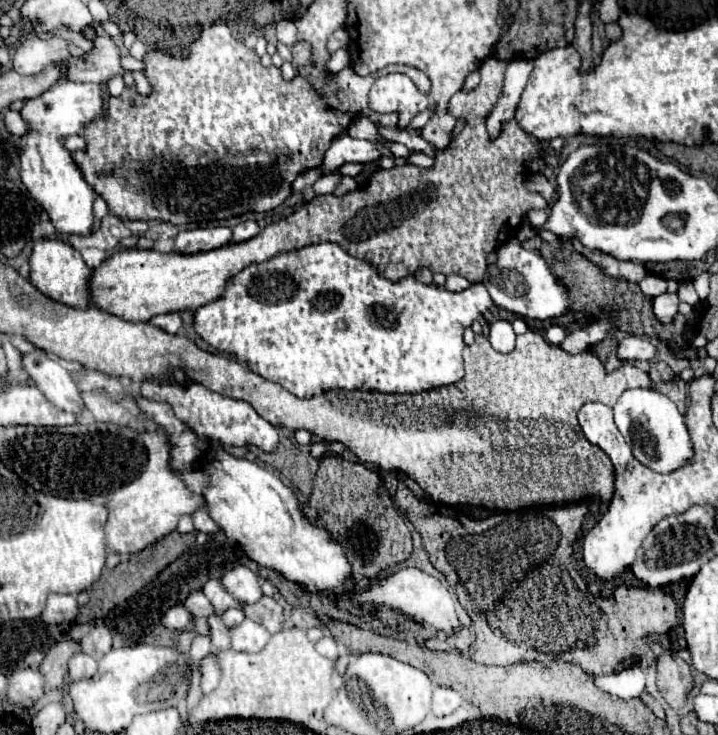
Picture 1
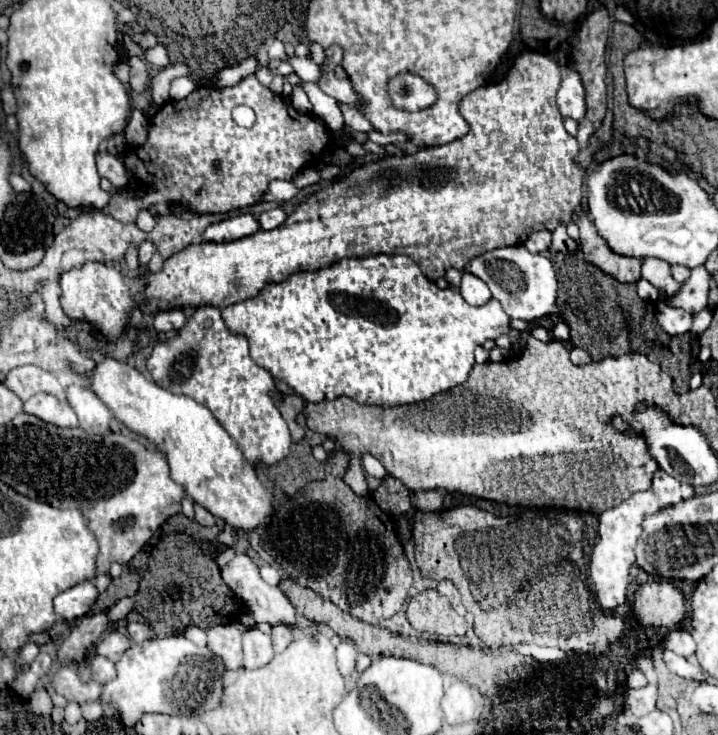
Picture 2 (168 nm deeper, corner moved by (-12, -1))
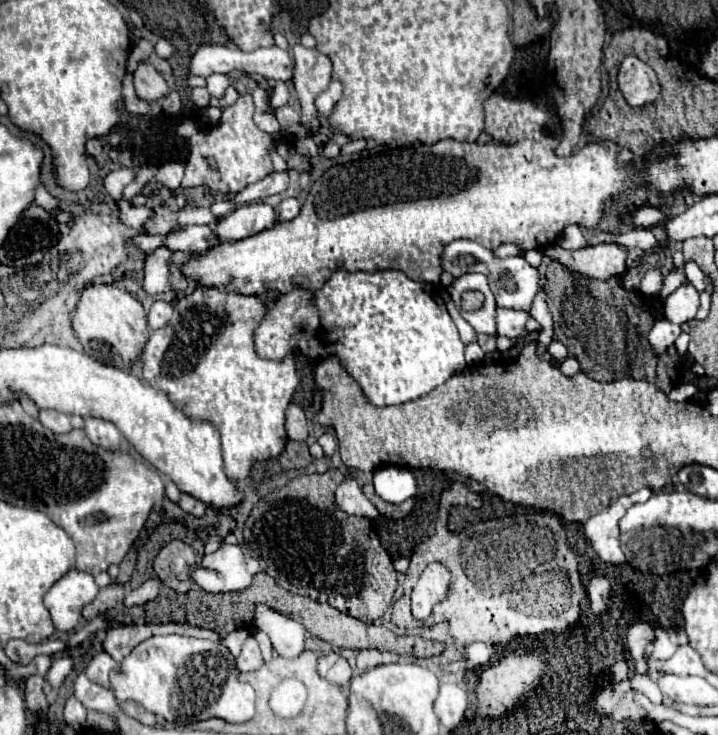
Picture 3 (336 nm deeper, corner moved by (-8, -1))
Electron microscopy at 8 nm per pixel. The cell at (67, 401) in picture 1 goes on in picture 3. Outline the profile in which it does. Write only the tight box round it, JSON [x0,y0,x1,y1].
[84,418,122,452]

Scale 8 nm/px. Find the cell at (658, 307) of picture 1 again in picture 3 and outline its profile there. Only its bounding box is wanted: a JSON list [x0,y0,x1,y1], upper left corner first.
[648,318,682,356]

